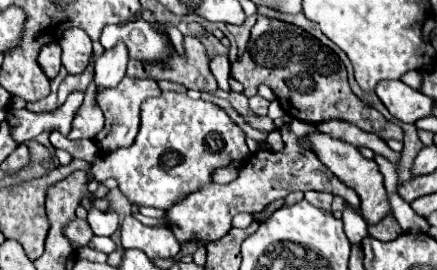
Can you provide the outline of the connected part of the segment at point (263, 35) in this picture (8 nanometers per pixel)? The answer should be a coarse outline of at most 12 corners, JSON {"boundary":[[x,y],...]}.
{"boundary":[[258,16],[232,78],[270,86],[282,110],[338,118],[382,140],[400,126],[350,90],[330,48]]}

